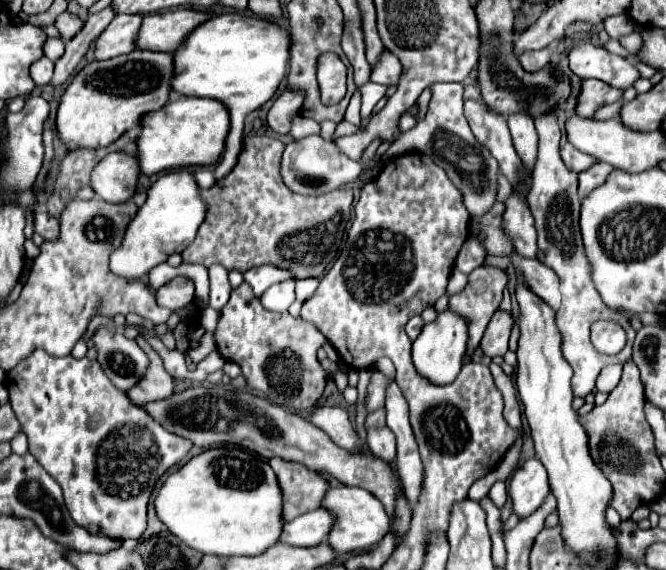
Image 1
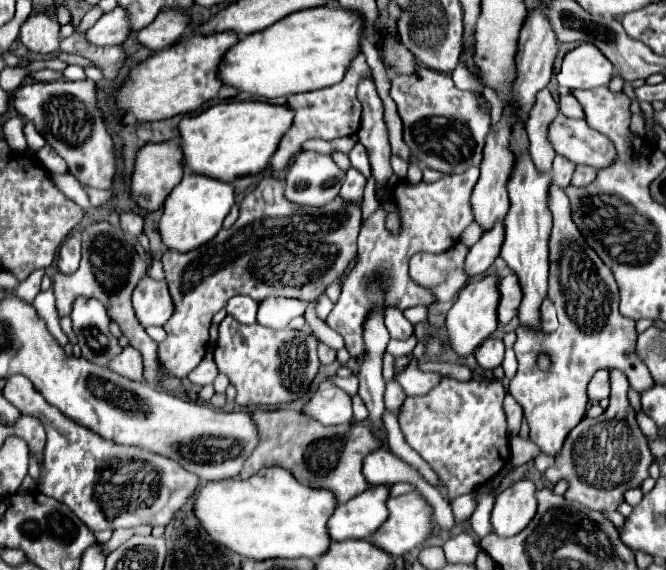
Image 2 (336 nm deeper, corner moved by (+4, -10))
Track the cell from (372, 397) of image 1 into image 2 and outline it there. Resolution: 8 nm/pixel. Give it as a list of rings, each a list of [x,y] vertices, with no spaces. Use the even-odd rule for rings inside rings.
[[[411,362],[401,374],[395,376],[397,382],[403,386],[403,390],[407,392],[407,396],[423,396],[427,394],[431,388],[435,388],[445,376],[439,374],[439,372],[421,372],[417,368],[415,362]]]

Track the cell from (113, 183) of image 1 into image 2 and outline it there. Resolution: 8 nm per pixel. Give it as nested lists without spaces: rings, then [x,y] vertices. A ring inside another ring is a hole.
[[[159,142],[159,144],[147,144],[137,154],[137,164],[131,178],[133,198],[137,204],[145,210],[159,210],[169,196],[169,192],[181,182],[183,178],[183,150],[177,142]]]

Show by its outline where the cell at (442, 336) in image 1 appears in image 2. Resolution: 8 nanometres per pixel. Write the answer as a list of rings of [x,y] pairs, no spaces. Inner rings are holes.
[[[485,276],[477,282],[469,282],[457,296],[455,304],[447,314],[449,344],[459,356],[471,354],[485,338],[497,328],[497,306],[499,306],[499,276]]]

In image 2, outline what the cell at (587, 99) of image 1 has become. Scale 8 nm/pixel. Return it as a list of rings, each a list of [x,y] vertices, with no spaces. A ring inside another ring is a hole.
[[[571,94],[559,96],[559,112],[569,118],[583,118],[583,108],[579,106],[579,102]]]

